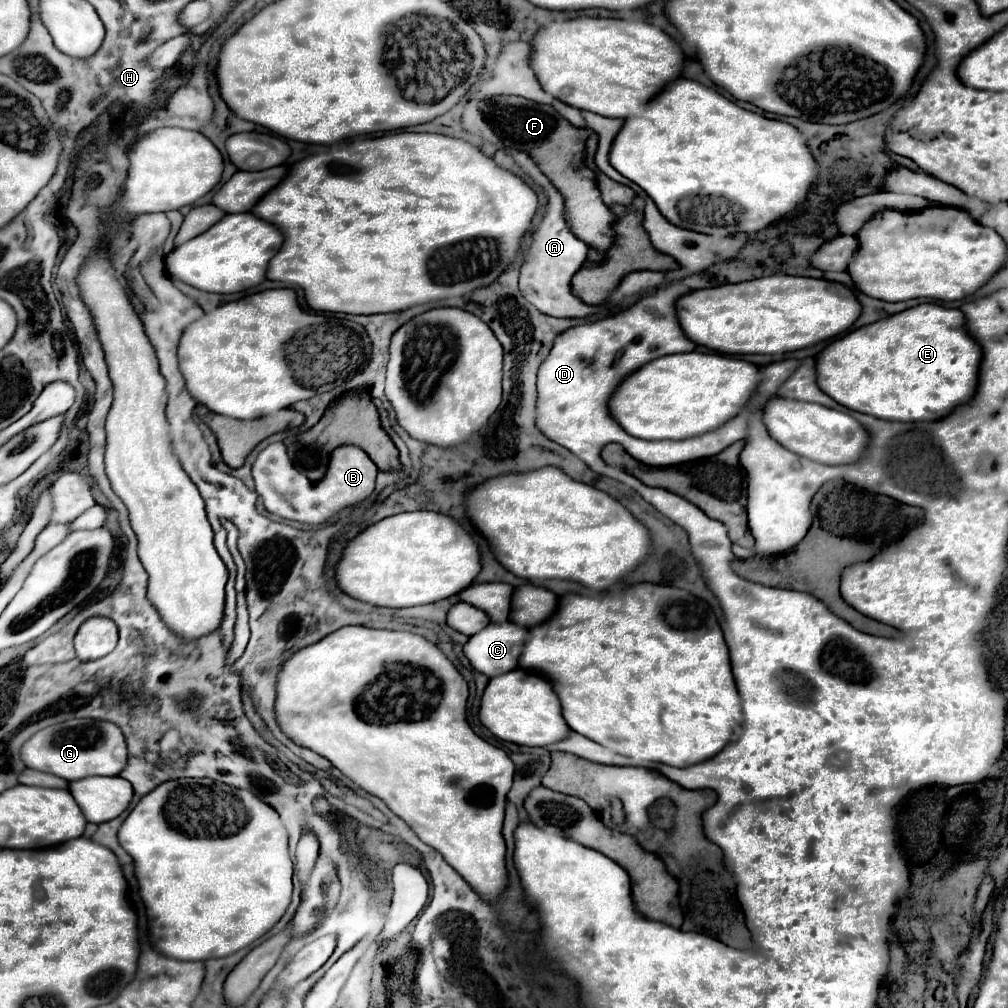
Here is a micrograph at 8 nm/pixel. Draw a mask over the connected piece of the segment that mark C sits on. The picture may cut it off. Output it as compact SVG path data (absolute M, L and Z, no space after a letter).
M492 622L490 628L484 628L466 642L464 654L478 672L494 678L518 668L526 638L528 630L518 628L514 622Z

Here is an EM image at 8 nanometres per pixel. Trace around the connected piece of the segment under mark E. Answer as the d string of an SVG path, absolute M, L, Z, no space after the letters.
M918 304L880 322L848 332L840 340L828 344L816 356L818 386L848 410L870 414L896 422L934 422L950 416L958 406L968 404L976 396L978 366L982 364L982 348L970 338L966 318L960 310L938 304Z

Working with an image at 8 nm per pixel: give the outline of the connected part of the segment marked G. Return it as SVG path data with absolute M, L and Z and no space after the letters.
M66 720L62 724L54 724L46 730L36 732L22 746L22 760L28 768L54 772L56 776L62 776L64 780L72 782L86 776L116 776L126 766L128 748L122 730L108 720Z

